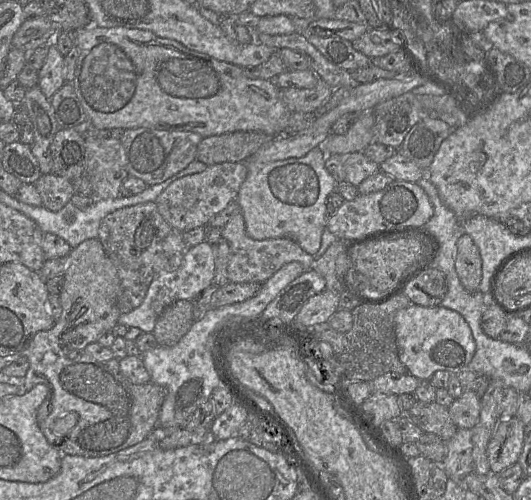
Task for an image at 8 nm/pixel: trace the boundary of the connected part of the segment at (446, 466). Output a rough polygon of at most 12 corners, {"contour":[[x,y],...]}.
{"contour":[[471,429],[446,443],[442,467],[457,481],[474,471]]}

